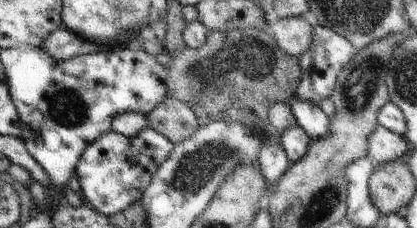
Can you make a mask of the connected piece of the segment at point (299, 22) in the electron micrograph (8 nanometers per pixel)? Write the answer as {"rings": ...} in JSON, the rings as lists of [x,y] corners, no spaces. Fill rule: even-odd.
{"rings":[[[303,17],[273,18],[270,33],[278,46],[294,58],[300,58],[312,46],[314,28]]]}

